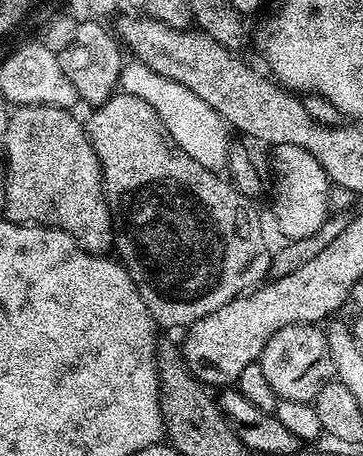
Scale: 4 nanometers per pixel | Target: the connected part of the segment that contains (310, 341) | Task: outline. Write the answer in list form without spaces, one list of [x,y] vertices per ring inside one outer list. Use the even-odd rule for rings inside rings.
[[[291,324],[278,330],[266,342],[258,362],[270,386],[274,386],[274,394],[281,400],[315,401],[324,383],[333,375],[327,335],[315,324]]]

